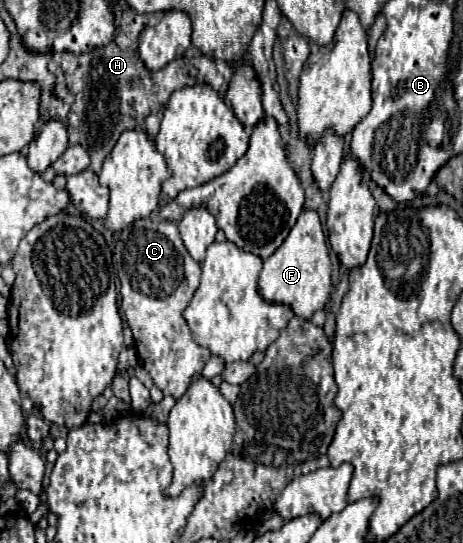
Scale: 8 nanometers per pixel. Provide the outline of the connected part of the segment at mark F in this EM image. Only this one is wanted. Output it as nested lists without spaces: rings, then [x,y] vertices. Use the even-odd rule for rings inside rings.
[[[304,210],[298,216],[298,222],[290,230],[288,238],[282,246],[264,260],[264,268],[260,274],[260,294],[268,302],[282,302],[292,306],[292,310],[302,316],[310,318],[316,310],[322,310],[332,292],[332,262],[328,254],[328,244],[322,232],[322,224],[316,210]]]

